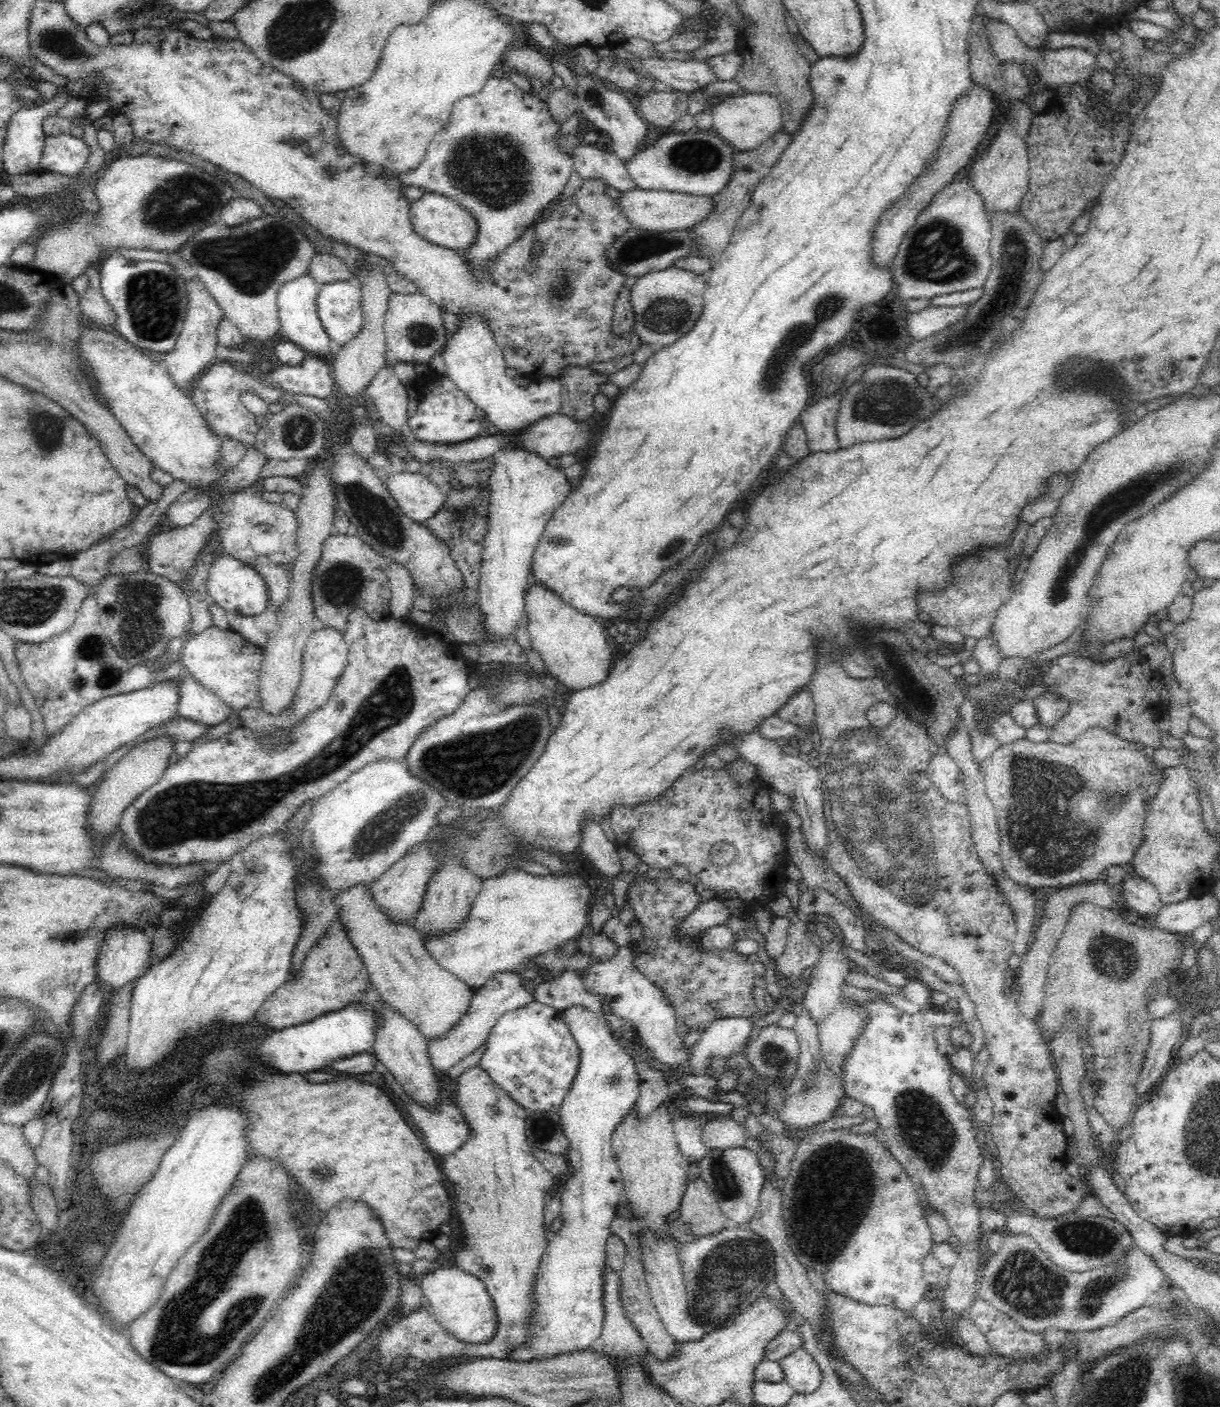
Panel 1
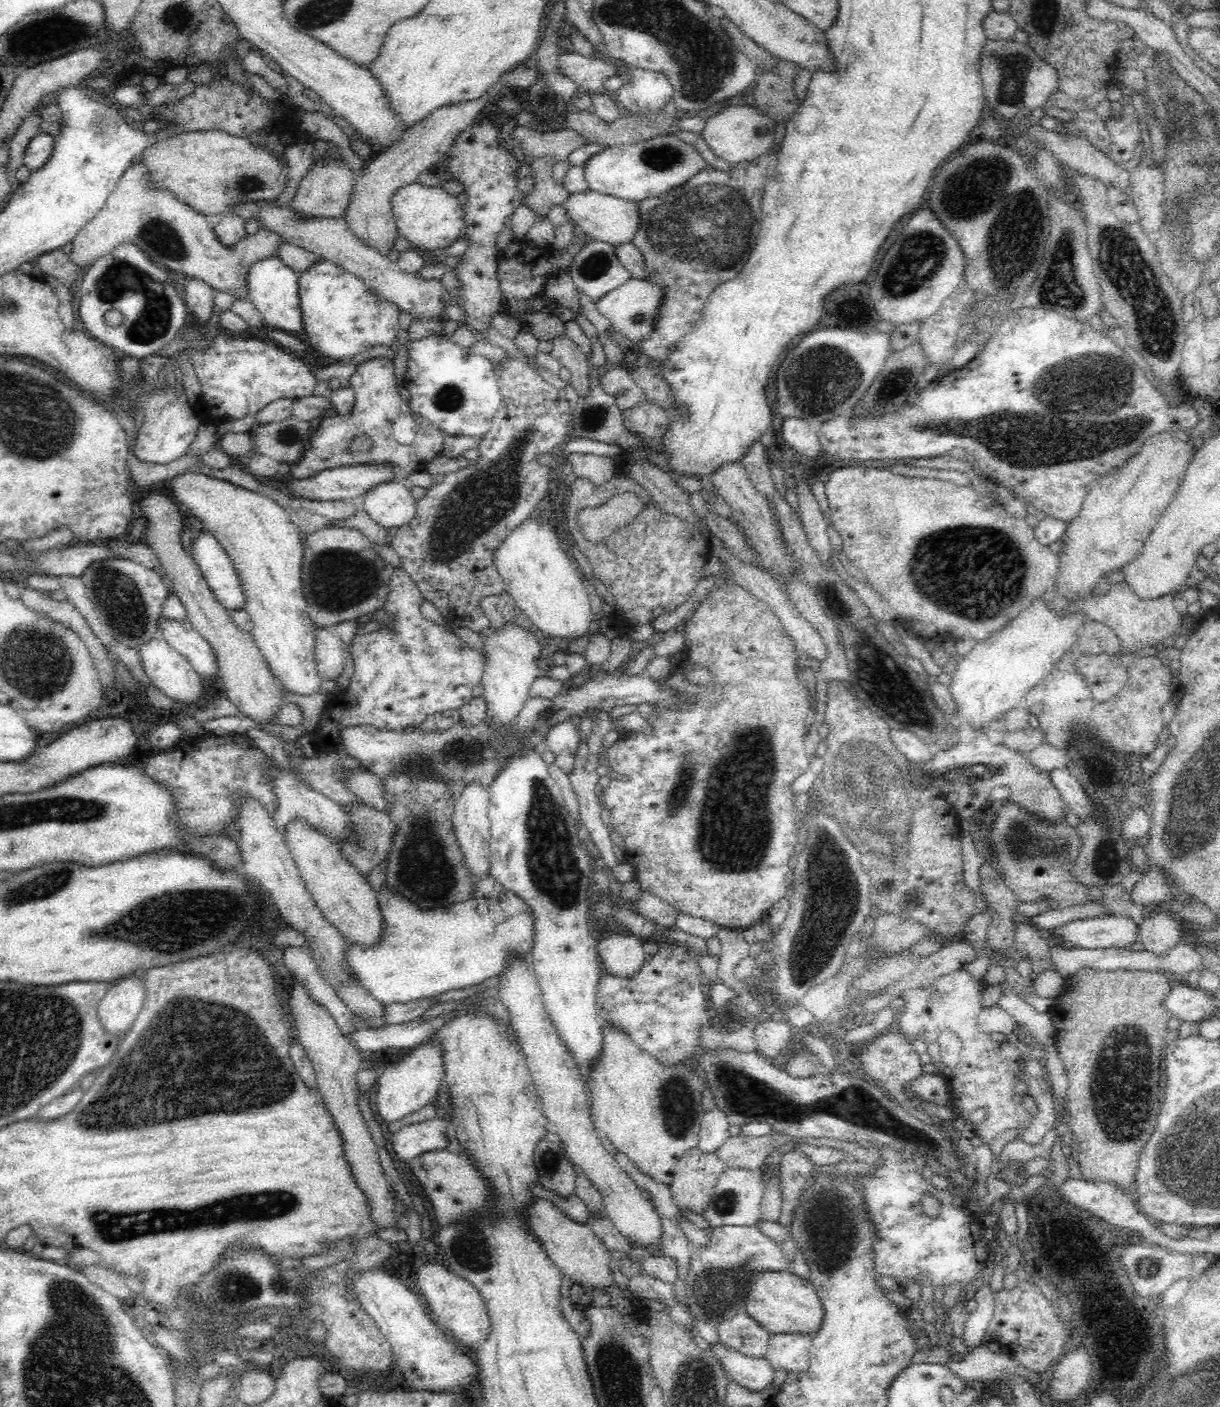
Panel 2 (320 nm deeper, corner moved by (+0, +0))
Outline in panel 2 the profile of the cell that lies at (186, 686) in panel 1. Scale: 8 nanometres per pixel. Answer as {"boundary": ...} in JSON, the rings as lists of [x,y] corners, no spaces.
{"boundary":[[[158,636],[142,644],[138,647],[137,651],[140,655],[140,662],[144,673],[154,688],[166,694],[168,698],[180,702],[182,705],[200,702],[200,698],[206,692],[202,679],[200,679],[201,676],[193,669],[188,659],[179,652],[176,652],[172,646],[166,643],[166,640]]]}

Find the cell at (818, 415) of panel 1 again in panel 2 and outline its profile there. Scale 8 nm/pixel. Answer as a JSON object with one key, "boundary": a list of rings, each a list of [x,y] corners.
{"boundary":[[[784,418],[781,425],[783,444],[804,455],[806,461],[825,455],[817,432],[813,432],[810,424],[800,418]]]}

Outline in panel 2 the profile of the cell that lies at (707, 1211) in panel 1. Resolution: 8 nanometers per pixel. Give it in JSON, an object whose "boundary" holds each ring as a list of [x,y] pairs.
{"boundary":[[[697,1146],[677,1162],[671,1187],[673,1201],[682,1209],[690,1208],[692,1212],[700,1214],[706,1208],[720,1175],[727,1169],[726,1163],[716,1154],[707,1153]]]}

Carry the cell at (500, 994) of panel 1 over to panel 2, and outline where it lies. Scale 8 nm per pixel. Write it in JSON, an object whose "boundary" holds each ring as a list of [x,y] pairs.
{"boundary":[[[424,1042],[415,1047],[402,1060],[389,1066],[384,1066],[376,1080],[376,1114],[380,1116],[382,1125],[400,1121],[424,1108],[441,1090],[444,1076],[443,1051],[439,1044]]]}

